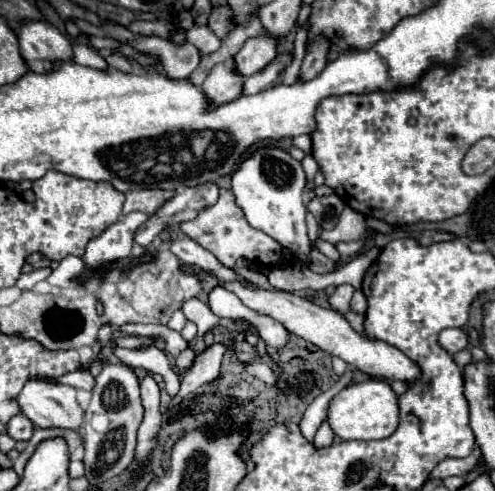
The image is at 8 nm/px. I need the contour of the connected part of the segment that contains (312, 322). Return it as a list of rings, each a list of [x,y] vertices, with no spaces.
[[[223,285],[225,289],[233,289],[233,293],[237,293],[237,297],[241,297],[241,301],[245,305],[249,305],[253,311],[261,313],[261,315],[269,315],[273,319],[277,319],[287,331],[299,335],[301,339],[317,345],[319,349],[327,351],[329,355],[335,355],[339,359],[343,359],[345,363],[353,365],[355,369],[363,371],[369,377],[385,377],[385,379],[397,379],[397,381],[405,381],[405,383],[413,383],[417,377],[421,377],[421,369],[415,361],[411,361],[403,351],[399,351],[397,347],[379,341],[379,339],[369,339],[361,333],[357,333],[349,321],[335,309],[325,309],[325,307],[317,307],[315,303],[301,299],[297,295],[285,293],[285,291],[265,291],[265,289],[245,289],[243,285]]]

